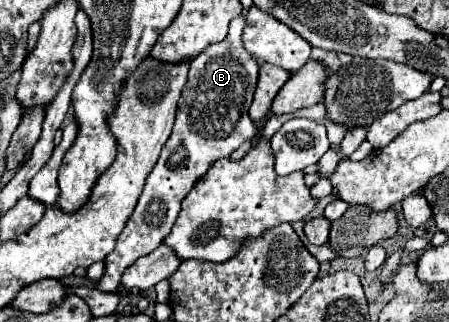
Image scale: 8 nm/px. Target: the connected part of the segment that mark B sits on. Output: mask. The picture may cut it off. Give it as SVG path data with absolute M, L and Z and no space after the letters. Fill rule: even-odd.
M243 16L233 18L231 24L229 24L227 38L223 42L219 42L219 44L211 44L197 58L191 60L191 64L189 64L189 80L187 80L187 86L183 88L183 94L179 98L173 132L171 132L169 140L163 146L161 158L157 160L155 168L151 170L151 174L149 174L149 178L145 182L145 188L143 188L143 194L141 194L141 198L139 198L139 202L135 206L135 212L131 214L123 234L117 238L115 250L105 258L103 278L95 284L97 290L101 290L101 292L117 292L119 280L121 280L121 274L125 272L125 268L129 268L135 260L139 260L141 256L145 256L151 250L155 250L163 242L163 238L171 232L171 228L173 228L173 224L177 220L177 214L181 210L183 198L193 188L193 184L201 178L201 174L205 174L207 168L215 160L231 156L245 140L251 140L257 134L257 126L249 118L247 110L249 110L249 106L253 102L259 66L257 66L255 58L249 56L249 52L243 48L243 40L241 40L243 28L245 28L245 18Z

